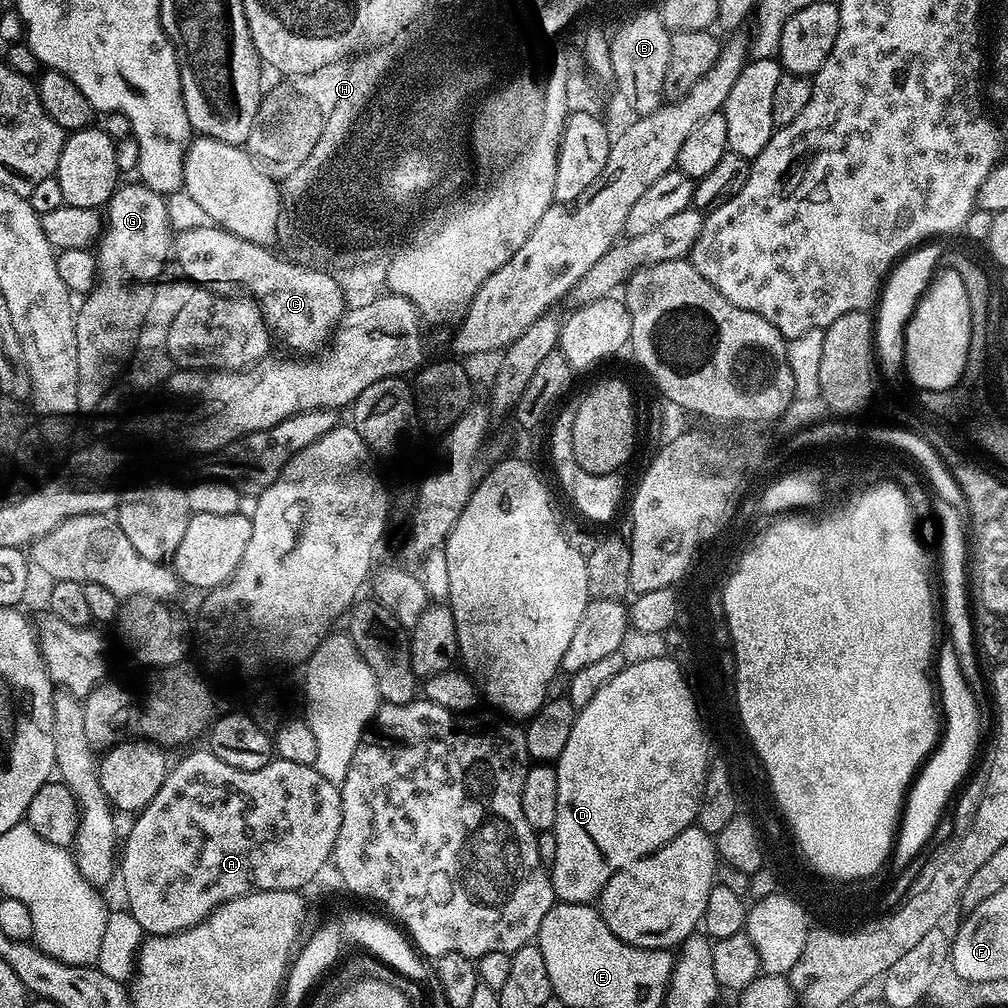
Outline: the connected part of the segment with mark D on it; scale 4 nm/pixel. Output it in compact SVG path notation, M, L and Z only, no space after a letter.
M659 655L652 656L649 660L636 660L633 664L632 661L625 663L624 669L614 674L614 678L610 678L610 682L606 682L606 686L602 686L602 690L598 690L598 694L594 694L594 698L590 698L590 702L586 702L586 706L577 711L574 730L570 730L570 739L562 749L562 754L554 761L558 774L558 818L554 829L558 850L550 866L550 875L552 889L561 904L592 904L615 872L630 866L630 862L638 862L638 858L657 852L663 844L682 834L682 830L697 823L709 765L704 754L704 736L700 734L700 724L697 724L697 707L694 706L697 696L688 684L688 677L679 663L667 655Z

